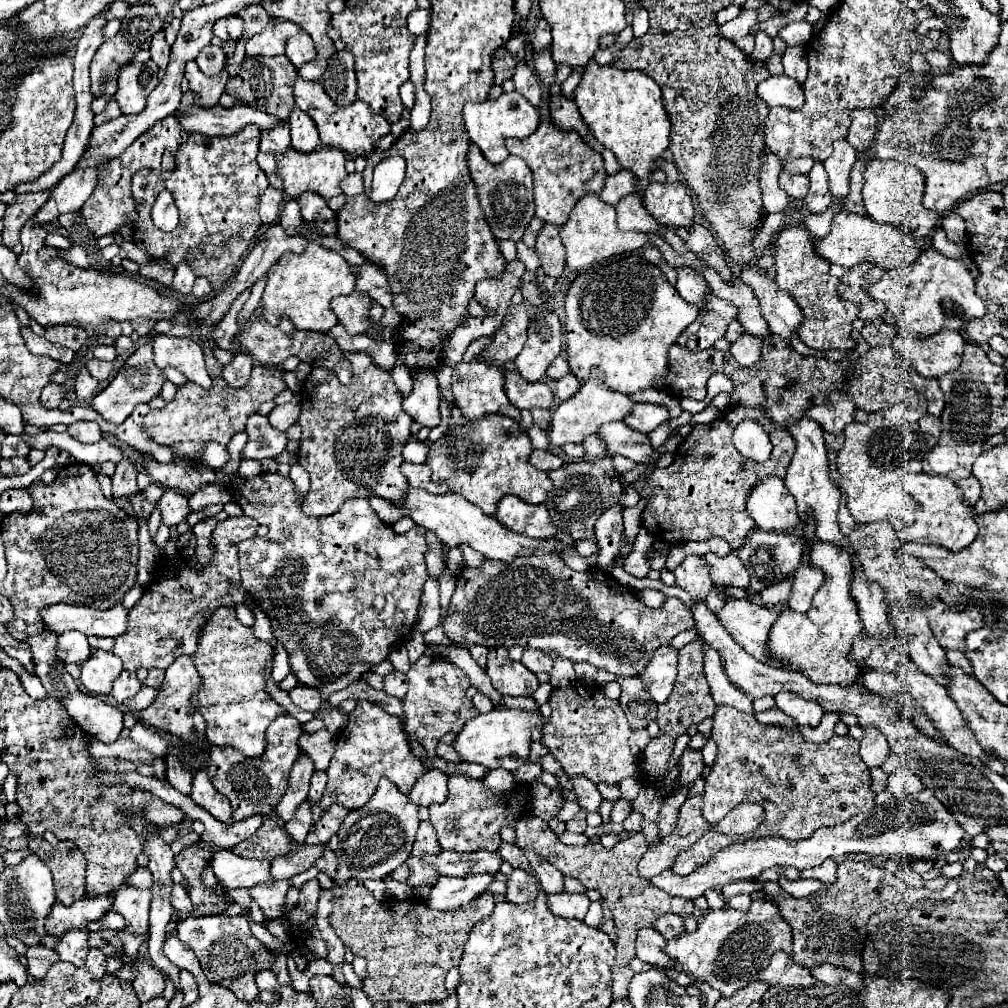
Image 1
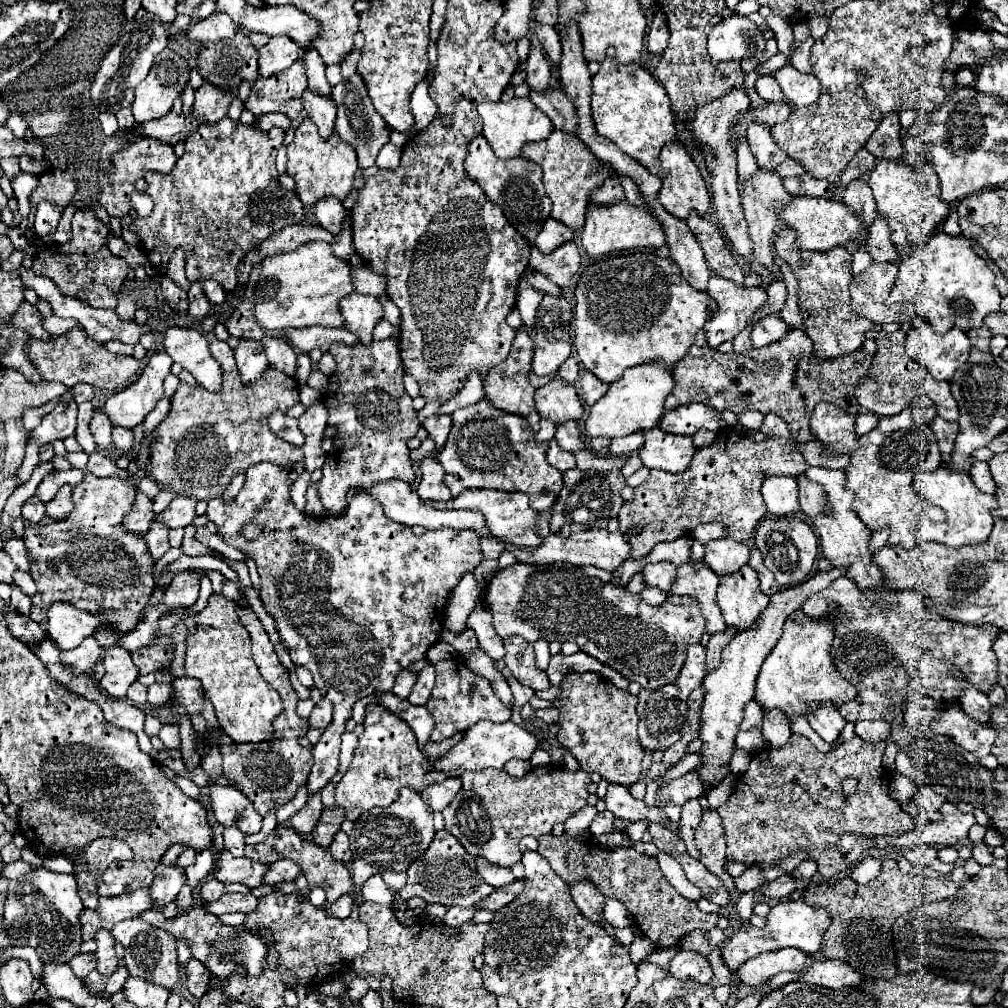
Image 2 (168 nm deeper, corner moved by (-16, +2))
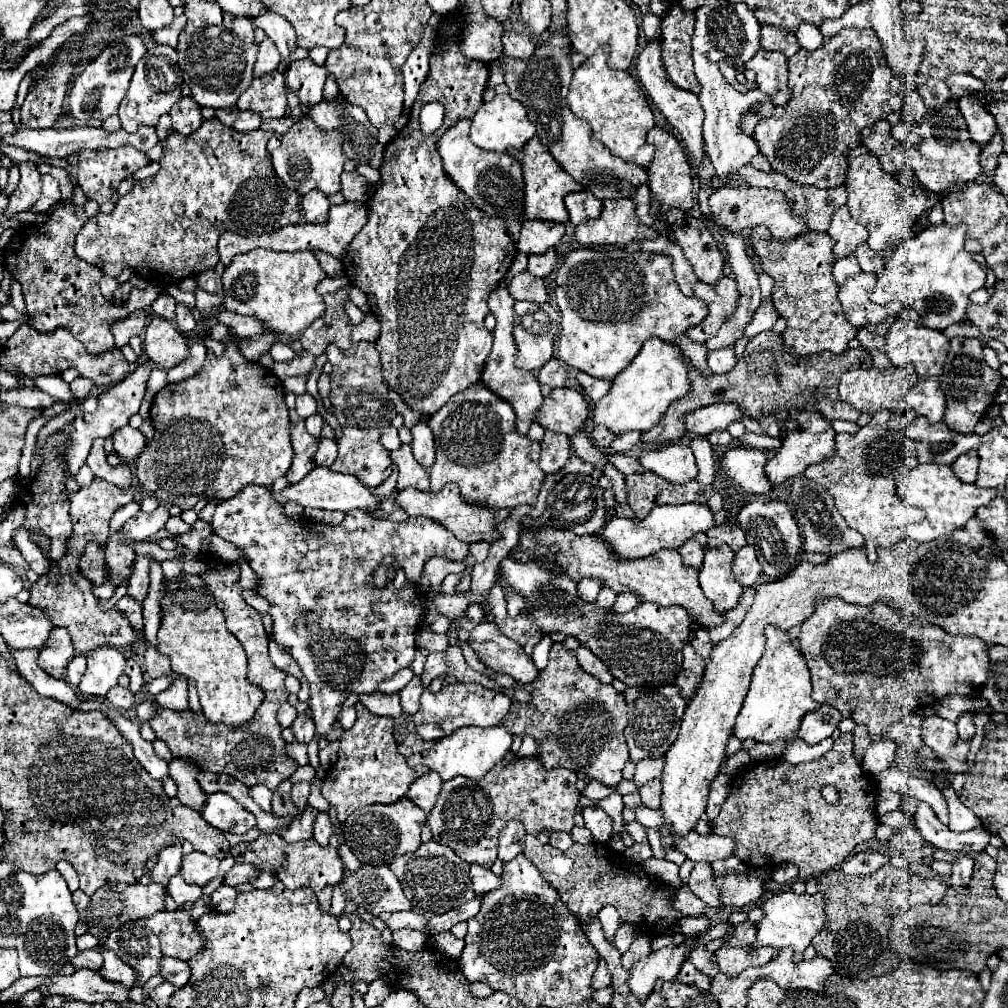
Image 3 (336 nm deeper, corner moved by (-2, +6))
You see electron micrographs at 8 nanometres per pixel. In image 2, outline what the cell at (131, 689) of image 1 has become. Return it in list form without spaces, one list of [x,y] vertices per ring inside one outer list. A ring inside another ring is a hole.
[[[134,681],[134,683],[130,685],[130,689],[128,689],[128,699],[130,699],[132,703],[136,703],[136,705],[146,703],[146,687],[144,687],[140,681]]]

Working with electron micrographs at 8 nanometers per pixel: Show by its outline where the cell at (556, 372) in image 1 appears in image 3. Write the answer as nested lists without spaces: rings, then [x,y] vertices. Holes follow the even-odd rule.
[[[550,359],[538,373],[538,381],[542,385],[548,385],[550,389],[556,389],[556,387],[564,387],[564,381],[566,381],[566,369],[564,365],[558,361],[558,359]]]

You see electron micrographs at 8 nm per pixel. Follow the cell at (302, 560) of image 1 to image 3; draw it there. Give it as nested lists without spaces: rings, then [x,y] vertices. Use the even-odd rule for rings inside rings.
[[[248,485],[232,499],[222,501],[214,511],[212,531],[238,545],[240,551],[248,555],[250,567],[258,573],[260,583],[256,591],[270,603],[274,641],[298,661],[310,685],[310,707],[318,739],[324,739],[332,731],[348,695],[356,689],[374,693],[384,679],[392,679],[396,671],[410,667],[416,653],[416,631],[424,609],[424,597],[418,595],[422,593],[418,583],[426,559],[440,555],[452,561],[462,561],[468,555],[468,543],[458,541],[452,533],[446,533],[442,525],[434,525],[434,521],[426,521],[426,517],[408,517],[398,523],[372,519],[364,511],[356,509],[346,513],[342,525],[334,527],[308,519],[290,519],[284,515],[280,505],[270,501],[270,489],[262,485]],[[386,555],[394,555],[396,563],[402,565],[408,577],[408,587],[376,589],[372,585],[372,575]]]

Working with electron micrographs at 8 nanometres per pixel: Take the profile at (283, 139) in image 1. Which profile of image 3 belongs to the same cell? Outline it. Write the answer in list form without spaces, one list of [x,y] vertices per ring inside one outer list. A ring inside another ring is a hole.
[[[240,111],[238,113],[238,119],[234,121],[234,129],[236,131],[242,131],[242,133],[250,133],[254,129],[260,127],[260,119],[258,119],[258,113],[250,113],[250,111]]]

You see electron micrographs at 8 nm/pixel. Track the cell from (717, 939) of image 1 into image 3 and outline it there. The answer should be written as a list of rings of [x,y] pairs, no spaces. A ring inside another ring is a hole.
[[[792,891],[780,893],[770,897],[762,907],[766,911],[766,917],[758,923],[758,941],[760,945],[770,945],[774,949],[784,949],[784,947],[792,947],[794,949],[794,961],[800,963],[804,957],[804,949],[812,943],[814,935],[820,933],[820,929],[824,927],[826,921],[826,913],[824,913],[824,893],[816,893],[816,895],[796,895]]]

